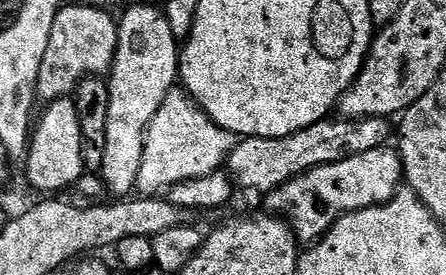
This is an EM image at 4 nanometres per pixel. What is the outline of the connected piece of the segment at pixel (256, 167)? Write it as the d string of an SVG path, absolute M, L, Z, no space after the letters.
M365 116L362 120L326 118L307 126L295 134L283 138L255 138L247 136L238 139L227 161L227 171L236 187L250 188L253 192L268 194L291 182L296 176L339 162L355 154L367 154L367 150L384 148L389 141L390 121L383 116Z

